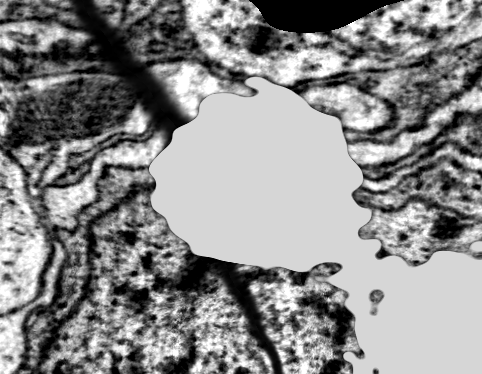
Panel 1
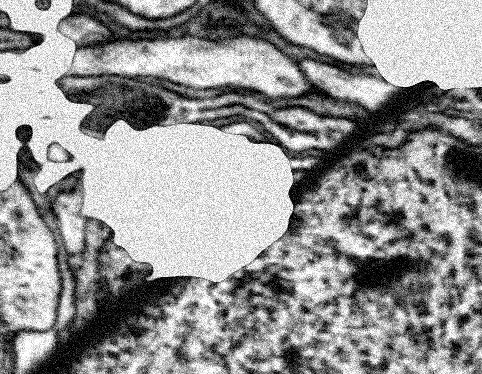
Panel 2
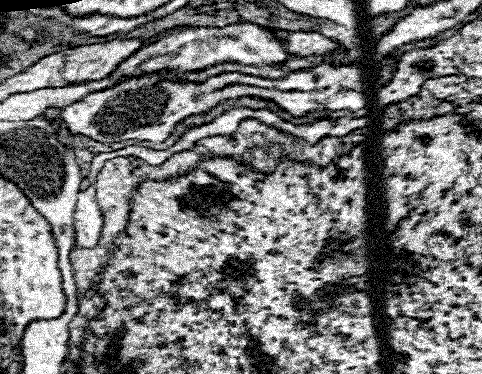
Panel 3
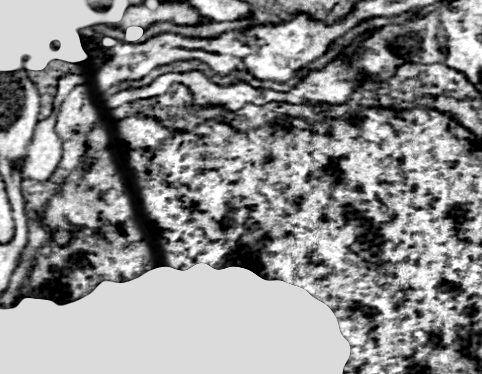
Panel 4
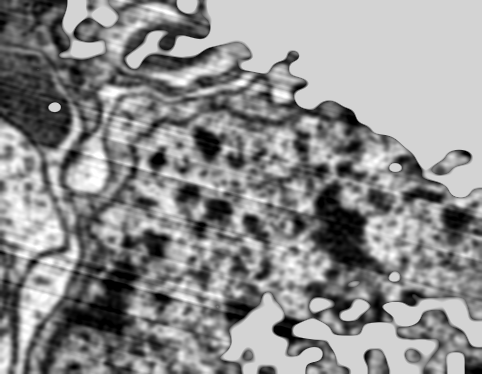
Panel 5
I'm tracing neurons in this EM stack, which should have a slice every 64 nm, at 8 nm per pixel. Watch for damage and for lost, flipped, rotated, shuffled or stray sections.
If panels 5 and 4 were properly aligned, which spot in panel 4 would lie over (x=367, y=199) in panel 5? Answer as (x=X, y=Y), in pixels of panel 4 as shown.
(x=279, y=213)

